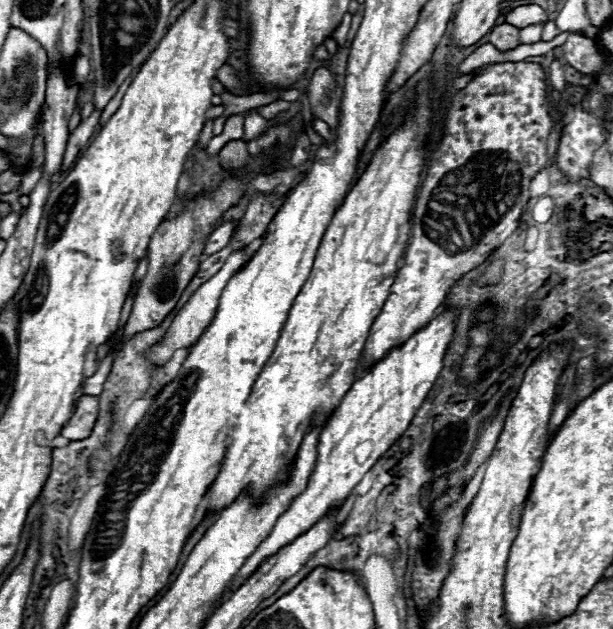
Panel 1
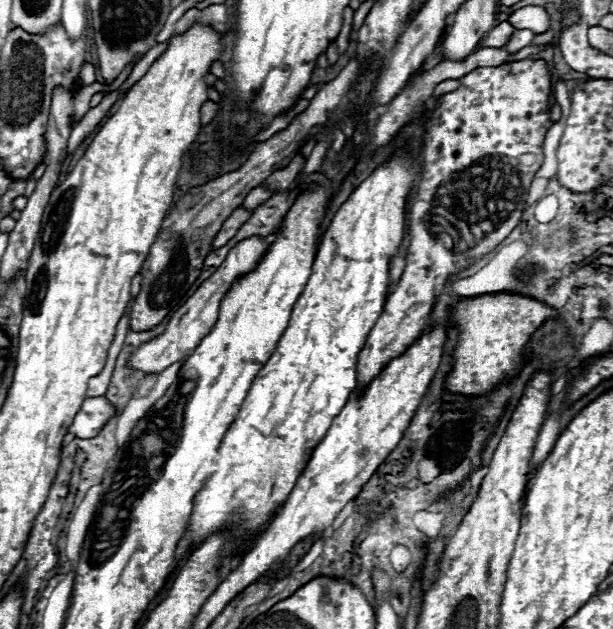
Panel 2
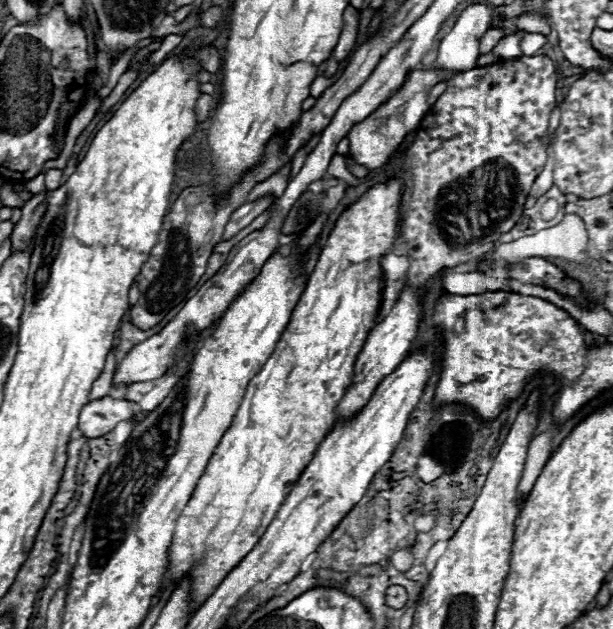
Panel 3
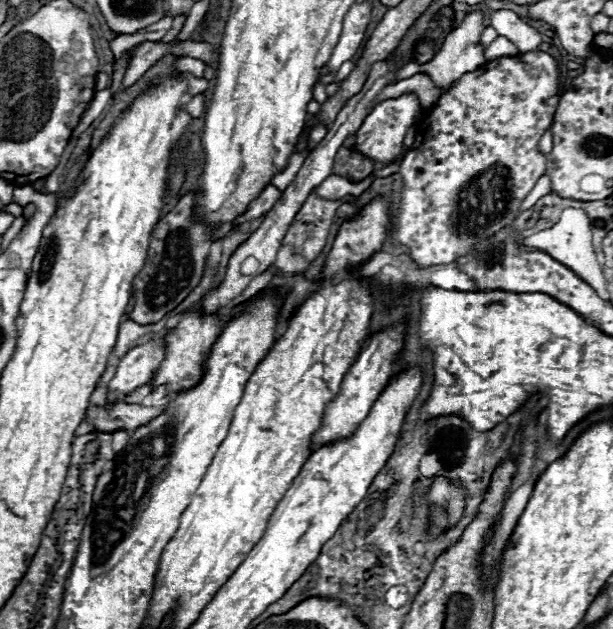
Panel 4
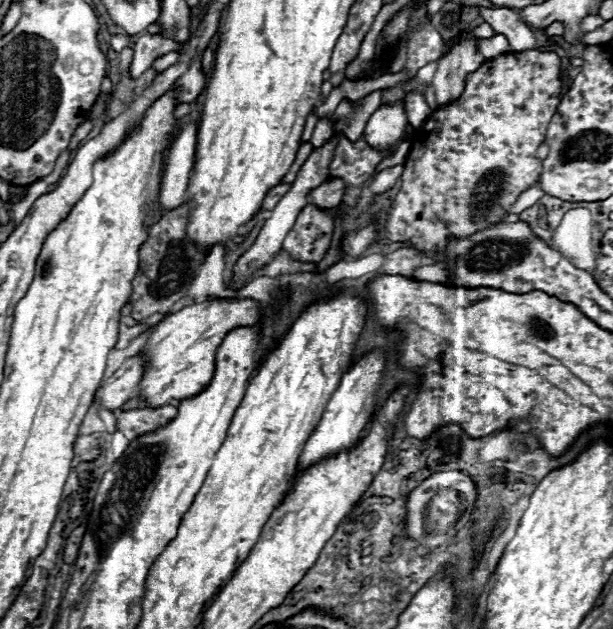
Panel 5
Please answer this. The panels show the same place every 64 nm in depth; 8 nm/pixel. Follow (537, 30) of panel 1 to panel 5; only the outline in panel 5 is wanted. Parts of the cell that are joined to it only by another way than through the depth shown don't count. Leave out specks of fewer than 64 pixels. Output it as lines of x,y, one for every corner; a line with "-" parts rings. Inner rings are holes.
496,34
496,36
488,38
488,40
480,40
478,38
478,46
480,46
480,50
482,50
482,54
486,58
496,58
496,56
512,50
510,44
508,44
508,40
502,34

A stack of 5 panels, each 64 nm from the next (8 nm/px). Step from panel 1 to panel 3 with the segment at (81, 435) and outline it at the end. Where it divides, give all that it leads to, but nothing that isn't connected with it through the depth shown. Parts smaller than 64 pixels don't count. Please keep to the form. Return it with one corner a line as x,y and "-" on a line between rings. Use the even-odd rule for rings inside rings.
104,396
102,400
92,400
82,408
78,428
84,432
86,438
104,436
106,432
114,430
118,422
128,420
132,414
138,412
142,410
132,402

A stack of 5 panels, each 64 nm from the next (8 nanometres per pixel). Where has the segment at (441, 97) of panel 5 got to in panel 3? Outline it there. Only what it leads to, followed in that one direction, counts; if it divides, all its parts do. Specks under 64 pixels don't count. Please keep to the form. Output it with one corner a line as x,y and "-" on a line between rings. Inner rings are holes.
472,2
460,14
450,34
442,38
436,60
430,66
419,63
413,71
440,70
454,73
476,68
476,60
480,56
478,44
488,28
492,28
492,10
482,2

